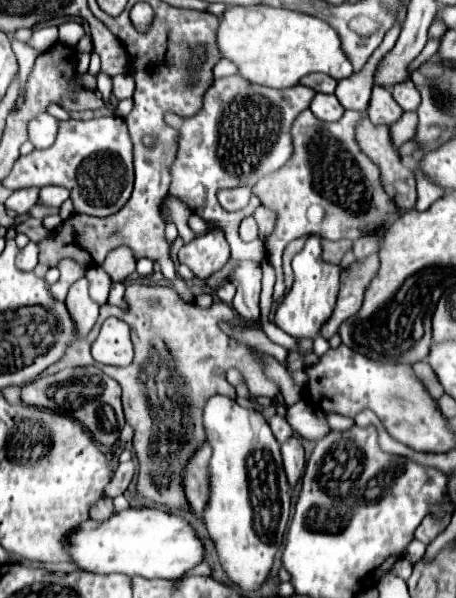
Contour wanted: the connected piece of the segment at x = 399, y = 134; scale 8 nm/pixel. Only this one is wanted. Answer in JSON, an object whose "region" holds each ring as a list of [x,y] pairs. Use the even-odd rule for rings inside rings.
{"region":[[[404,112],[402,118],[390,126],[390,134],[392,134],[392,142],[394,146],[400,146],[404,142],[408,142],[412,136],[414,136],[414,130],[416,130],[416,112]]]}

